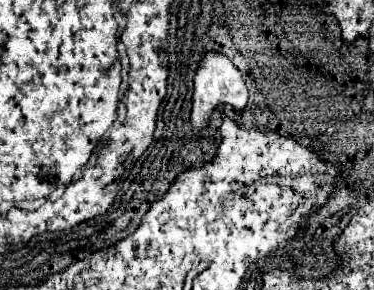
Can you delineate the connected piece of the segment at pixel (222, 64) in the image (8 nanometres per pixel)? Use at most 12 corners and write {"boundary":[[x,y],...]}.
{"boundary":[[207,52],[193,92],[191,126],[197,136],[217,106],[237,114],[247,86],[233,62]]}

